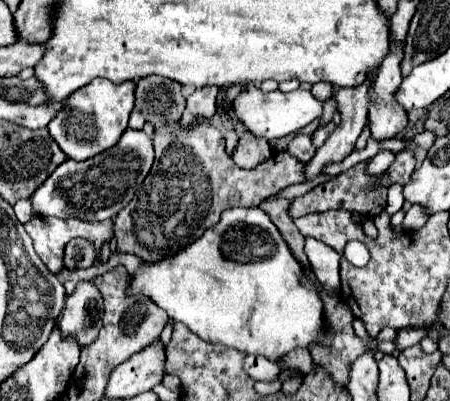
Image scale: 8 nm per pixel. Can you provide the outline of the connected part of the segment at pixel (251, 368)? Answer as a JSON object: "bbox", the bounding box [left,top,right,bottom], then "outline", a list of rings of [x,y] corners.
{"bbox":[243,356,281,382],"outline":[[[245,356],[243,368],[253,380],[275,382],[281,378],[281,368],[273,362],[267,362],[263,356]]]}

